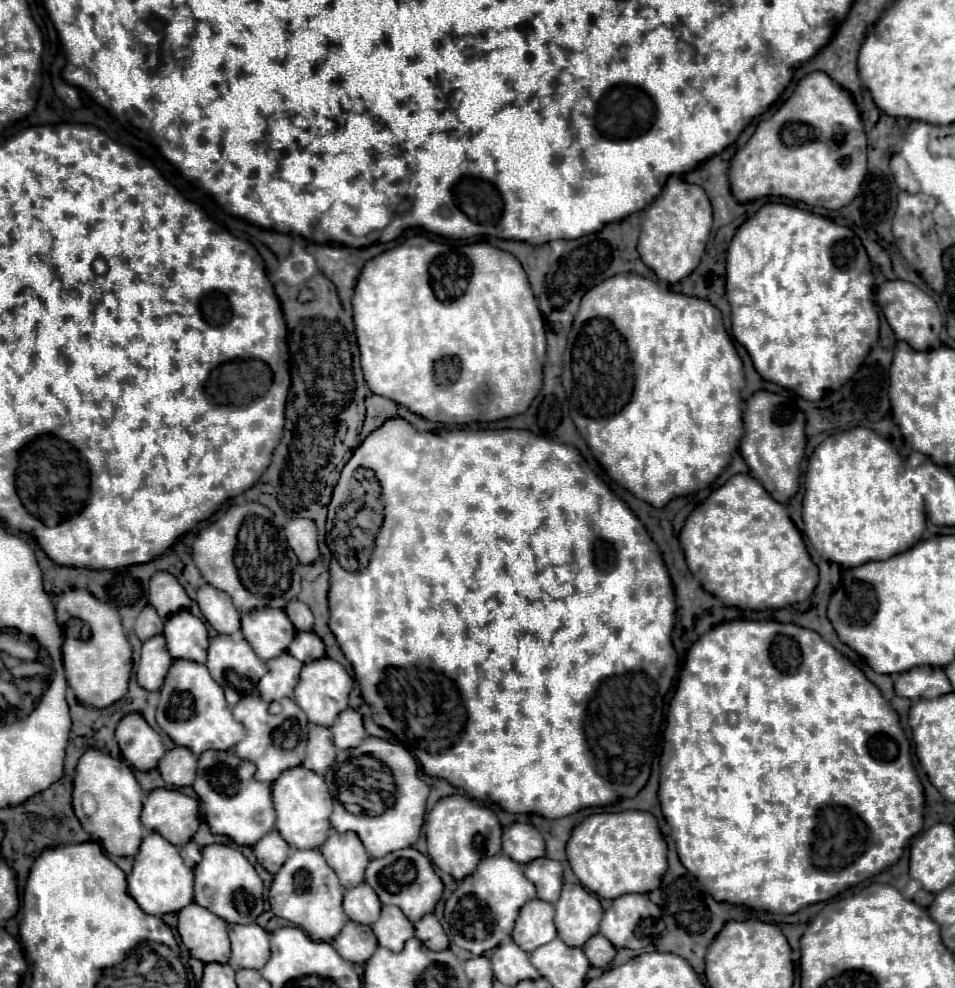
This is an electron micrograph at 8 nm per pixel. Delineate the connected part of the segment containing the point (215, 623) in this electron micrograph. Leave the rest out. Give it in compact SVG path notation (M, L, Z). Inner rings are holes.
M204 584L198 588L196 602L200 606L200 612L208 620L208 624L218 634L232 634L240 630L240 614L226 592L216 590L210 584Z

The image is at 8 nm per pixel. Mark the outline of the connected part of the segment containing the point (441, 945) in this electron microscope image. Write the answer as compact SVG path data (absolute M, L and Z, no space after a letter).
M426 914L422 920L414 924L416 938L430 950L446 950L448 948L448 936L444 934L440 922L434 914Z

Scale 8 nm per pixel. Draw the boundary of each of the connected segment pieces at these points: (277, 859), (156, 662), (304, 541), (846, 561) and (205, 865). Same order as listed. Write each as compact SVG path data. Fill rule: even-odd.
M272 830L264 838L260 838L252 848L254 848L254 854L256 854L258 862L270 874L276 874L280 870L280 866L284 864L286 856L288 856L288 850L290 850L290 846L286 844L286 840L276 830Z
M162 634L146 640L142 644L142 654L140 654L140 666L136 672L138 684L150 692L160 690L164 676L172 664L172 658L166 650L166 640Z
M294 518L284 526L284 534L300 564L310 564L318 558L318 534L314 522L308 518Z
M852 428L826 438L810 456L806 470L806 494L802 502L803 533L824 560L844 568L862 566L872 560L886 560L914 546L926 528L926 500L929 483L903 476L903 460L892 442L870 428Z
M208 844L202 848L202 864L198 862L194 868L196 886L194 886L194 902L214 912L222 920L230 924L246 924L256 922L262 914L262 878L254 870L254 866L246 860L246 856L224 844Z

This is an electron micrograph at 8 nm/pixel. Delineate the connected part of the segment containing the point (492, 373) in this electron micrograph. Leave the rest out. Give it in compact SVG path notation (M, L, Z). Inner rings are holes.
M416 234L416 236L410 236L410 238L406 238L406 240L404 240L404 242L402 242L402 244L400 244L400 246L396 246L396 248L390 248L390 250L386 250L386 252L382 252L382 254L378 254L378 256L376 256L376 258L372 258L372 260L368 260L368 262L366 262L366 264L364 264L364 268L362 268L362 272L360 272L360 276L358 276L358 284L356 284L356 290L354 290L354 296L353 296L353 298L352 298L352 308L353 308L353 321L354 321L354 325L355 325L355 334L356 334L356 336L358 336L358 348L360 348L360 364L362 364L362 372L364 372L364 378L366 378L366 384L368 384L368 386L370 386L370 390L374 390L374 394L380 394L380 396L386 396L386 398L390 398L390 400L394 400L394 402L398 402L398 404L402 404L402 406L406 406L406 408L408 408L408 410L410 410L410 412L414 412L414 414L418 414L418 416L422 416L422 418L426 418L426 420L432 420L432 422L442 422L442 424L470 424L470 422L494 422L494 420L502 420L502 418L510 418L510 416L516 416L516 414L522 414L522 412L526 412L526 410L528 410L528 406L530 406L530 404L532 404L532 400L534 400L534 398L536 398L536 394L538 394L538 392L540 392L540 388L542 388L542 381L543 381L543 364L544 364L544 360L545 360L545 357L546 357L546 356L544 356L544 358L542 358L542 360L540 360L540 358L538 358L538 354L536 354L536 334L534 334L534 326L532 326L532 322L530 322L530 320L532 320L532 318L534 318L534 314L540 314L540 316L542 316L542 322L544 322L544 338L546 338L546 335L545 335L545 333L546 333L546 331L545 331L545 319L544 319L544 317L543 317L543 315L542 315L542 314L541 314L541 312L540 312L540 310L539 310L539 308L538 308L538 306L537 306L537 304L536 304L536 300L535 300L535 299L534 299L534 298L533 298L533 296L534 296L534 294L532 294L532 288L530 288L530 282L528 282L528 276L526 276L526 272L524 272L524 268L522 268L522 264L520 264L520 260L518 260L518 258L516 258L516 256L514 256L514 254L510 254L510 252L504 252L504 250L500 250L500 248L494 248L494 246L490 246L490 244L488 244L488 242L472 242L472 244L462 244L462 246L448 246L448 244L440 244L440 242L434 242L434 240L430 240L430 238L426 238L426 236L418 236L418 234ZM462 334L470 334L470 346L466 346L466 342L462 342Z

